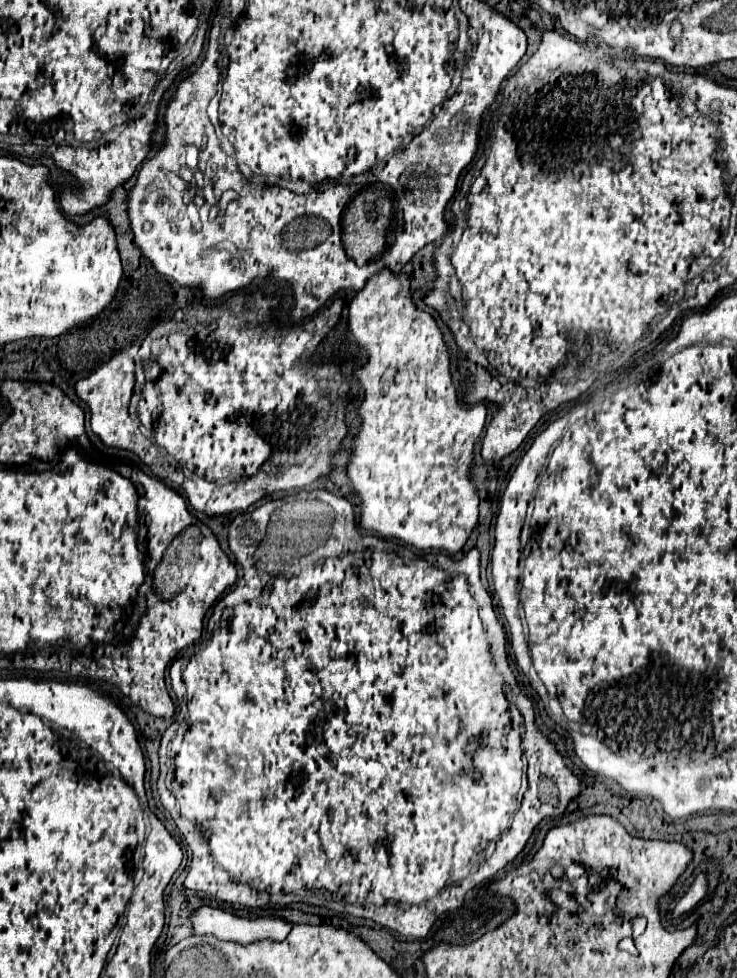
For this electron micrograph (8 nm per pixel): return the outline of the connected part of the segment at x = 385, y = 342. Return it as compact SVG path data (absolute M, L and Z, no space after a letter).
M381 270L351 300L349 330L357 344L369 352L369 362L357 368L357 376L365 388L359 403L363 418L359 440L351 464L349 480L363 502L361 528L382 538L399 539L418 551L457 554L471 530L477 526L479 492L469 480L469 464L473 460L473 444L485 430L485 404L467 406L457 400L457 392L449 370L449 352L441 340L441 332L429 312L417 310L411 300L411 286L405 276Z

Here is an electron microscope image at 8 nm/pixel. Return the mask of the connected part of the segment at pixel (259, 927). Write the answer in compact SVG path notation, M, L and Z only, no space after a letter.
M203 906L191 916L191 928L195 934L215 934L219 940L249 944L263 938L285 940L291 930L291 924L279 918L247 920L219 908Z

